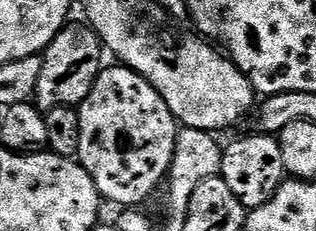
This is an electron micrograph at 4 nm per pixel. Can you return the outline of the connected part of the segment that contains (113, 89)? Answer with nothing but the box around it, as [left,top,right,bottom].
[77,63,179,207]

